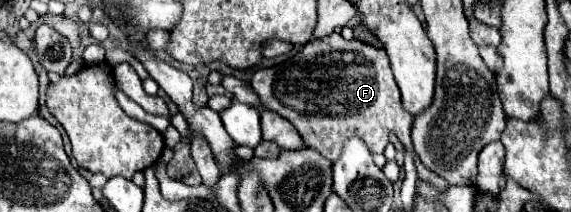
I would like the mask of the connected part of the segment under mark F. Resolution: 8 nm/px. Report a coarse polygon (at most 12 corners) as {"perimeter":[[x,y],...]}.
{"perimeter":[[341,34],[311,40],[251,86],[305,146],[337,162],[389,132],[417,175],[446,190],[412,145],[385,50]]}

